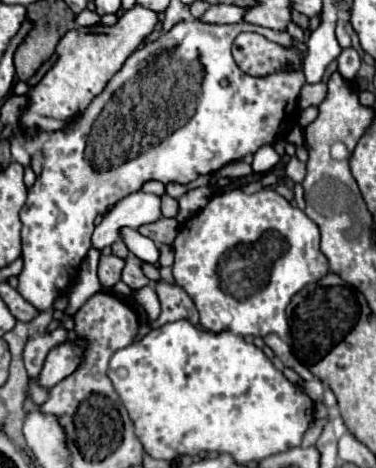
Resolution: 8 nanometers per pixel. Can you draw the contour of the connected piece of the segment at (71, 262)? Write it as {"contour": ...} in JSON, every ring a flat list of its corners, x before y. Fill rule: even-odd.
{"contour":[[199,19,179,21,167,33,163,33,155,43,139,47,125,61,123,69,115,75,115,79,109,81,109,85,105,87,109,91,97,95,95,101,73,123,69,123,65,129,49,133,49,139,43,145,43,157,45,157,43,171,37,177,35,185,29,189,27,203,21,209,21,223,23,223,21,239,23,239,25,265,21,275,17,277,19,279,17,291,33,307,37,307,39,311,51,309,53,301,65,291,65,287,69,287,69,283,77,275,81,261,91,249,95,213,105,215,117,201,139,191,141,185,151,179,161,183,169,183,169,181,189,183,195,181,195,177,211,175,221,167,225,167,227,163,239,161,247,155,255,155,259,147,271,145,277,137,285,135,291,129,291,125,297,123,297,115,299,115,297,99,301,87,305,85,303,69,287,67,267,77,251,77,243,73,231,55,233,39,241,31,257,31,283,47,297,49,303,57,307,55,307,45,295,41,287,31,275,31,251,23,213,25,213,23,203,23],[223,79,227,79,229,85,223,87,221,85],[81,187,87,187,87,191,79,197,77,203,73,203,71,195]]}

